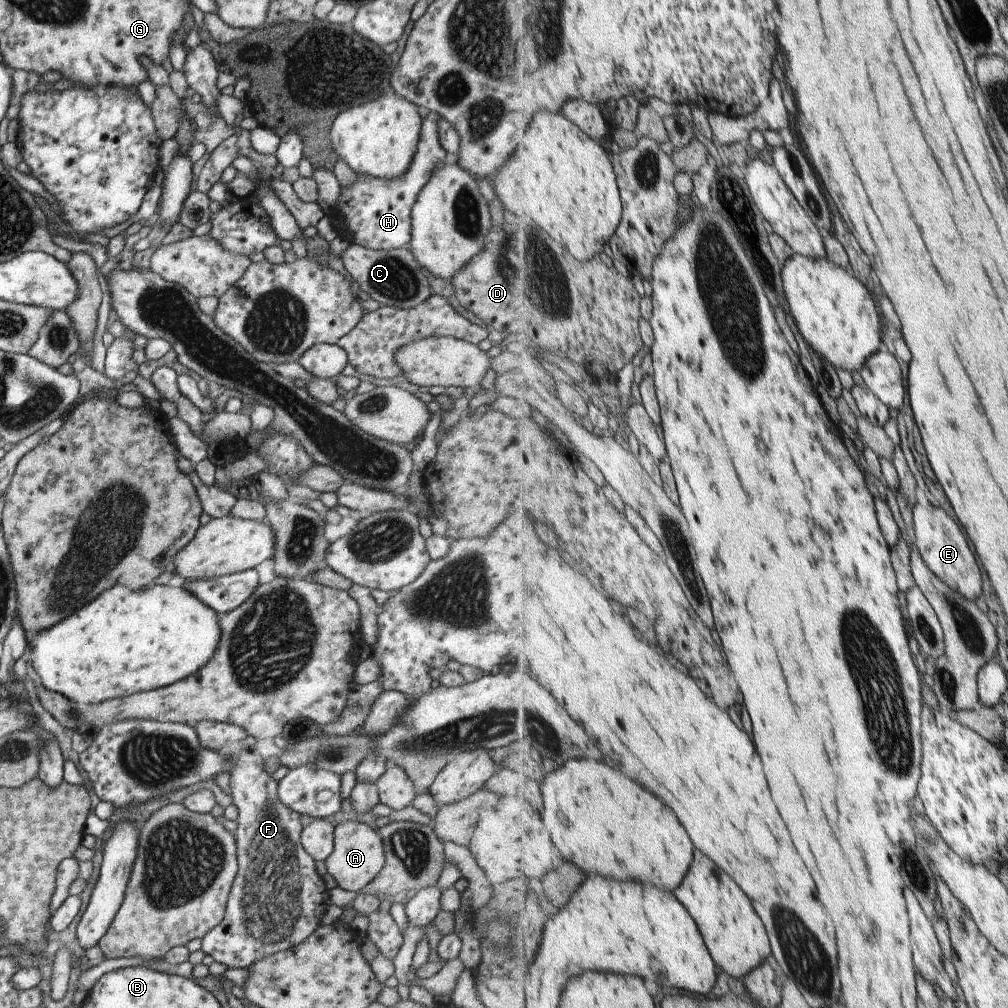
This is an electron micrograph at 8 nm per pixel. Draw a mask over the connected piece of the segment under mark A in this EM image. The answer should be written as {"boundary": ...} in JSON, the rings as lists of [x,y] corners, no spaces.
{"boundary":[[[340,819],[333,829],[333,848],[324,860],[325,870],[343,890],[357,891],[374,879],[384,865],[381,839],[376,830],[368,828],[355,819]]]}

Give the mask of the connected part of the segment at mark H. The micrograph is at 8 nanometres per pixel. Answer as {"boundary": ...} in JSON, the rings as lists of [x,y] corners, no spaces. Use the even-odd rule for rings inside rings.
{"boundary":[[[430,114],[421,121],[421,133],[418,136],[411,164],[404,175],[396,179],[374,179],[367,175],[357,175],[349,186],[340,186],[339,194],[331,208],[323,214],[331,220],[337,232],[348,244],[359,245],[366,249],[386,251],[396,249],[410,241],[410,212],[417,193],[430,177],[432,169],[441,165],[445,151],[439,144],[437,116]]]}

